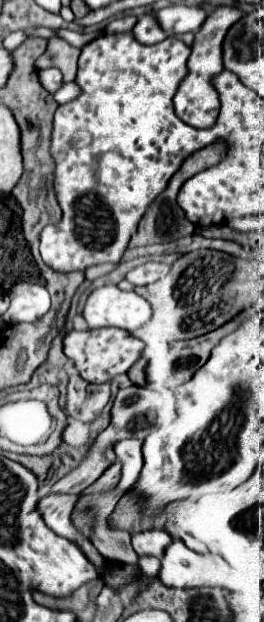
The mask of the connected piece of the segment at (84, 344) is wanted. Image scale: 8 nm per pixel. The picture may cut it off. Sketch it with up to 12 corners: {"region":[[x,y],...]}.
{"region":[[117,327],[69,331],[63,353],[89,383],[127,373],[145,343]]}

